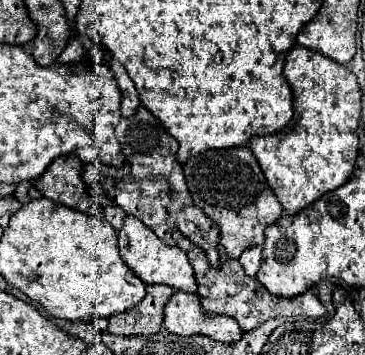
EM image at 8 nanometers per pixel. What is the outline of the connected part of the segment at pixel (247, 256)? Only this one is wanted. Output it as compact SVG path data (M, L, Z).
M254 246L254 248L248 248L246 252L242 252L242 256L238 258L246 276L256 276L256 272L260 268L260 252L262 252L262 246Z

